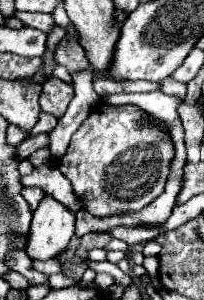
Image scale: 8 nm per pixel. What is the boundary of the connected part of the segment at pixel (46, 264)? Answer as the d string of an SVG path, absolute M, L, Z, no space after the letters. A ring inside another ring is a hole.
M51 259L47 261L34 260L32 262L32 265L36 270L48 276L63 272L60 261L56 259Z

